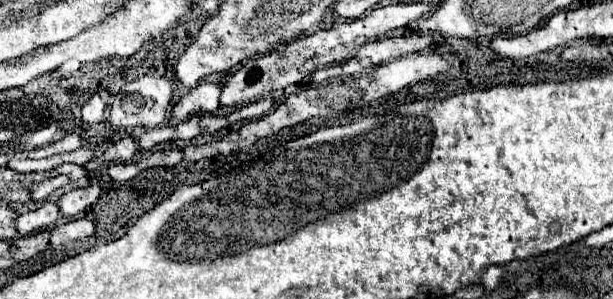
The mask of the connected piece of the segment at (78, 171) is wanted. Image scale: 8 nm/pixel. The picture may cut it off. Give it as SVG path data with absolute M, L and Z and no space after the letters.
M62 164L62 166L54 168L52 172L44 172L44 174L38 174L38 176L42 176L40 180L46 180L46 178L54 178L58 174L66 174L70 180L78 180L86 174L86 170L82 166L76 166L76 164Z

